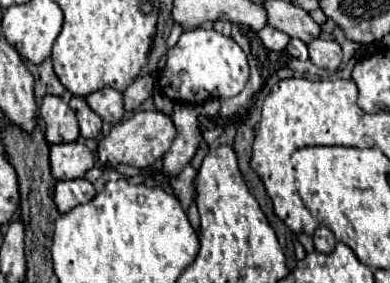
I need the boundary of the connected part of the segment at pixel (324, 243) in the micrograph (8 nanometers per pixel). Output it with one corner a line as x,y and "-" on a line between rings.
319,227
313,235
313,241
315,241
315,249
319,253
331,253
335,249
335,243
337,243
335,235
327,227

